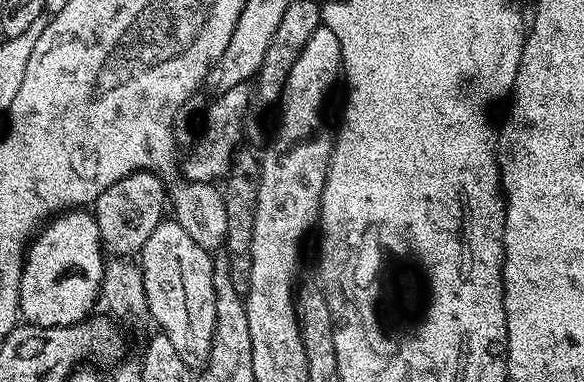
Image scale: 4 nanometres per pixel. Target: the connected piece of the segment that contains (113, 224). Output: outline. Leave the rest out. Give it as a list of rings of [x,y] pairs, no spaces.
[[[138,171],[111,183],[95,202],[95,216],[99,223],[99,235],[106,254],[113,257],[136,258],[141,248],[151,239],[151,231],[167,213],[167,185],[156,173]]]

